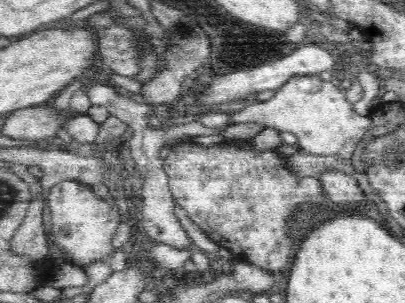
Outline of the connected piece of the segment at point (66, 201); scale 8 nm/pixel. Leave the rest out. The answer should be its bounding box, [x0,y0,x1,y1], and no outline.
[46,180,120,272]

